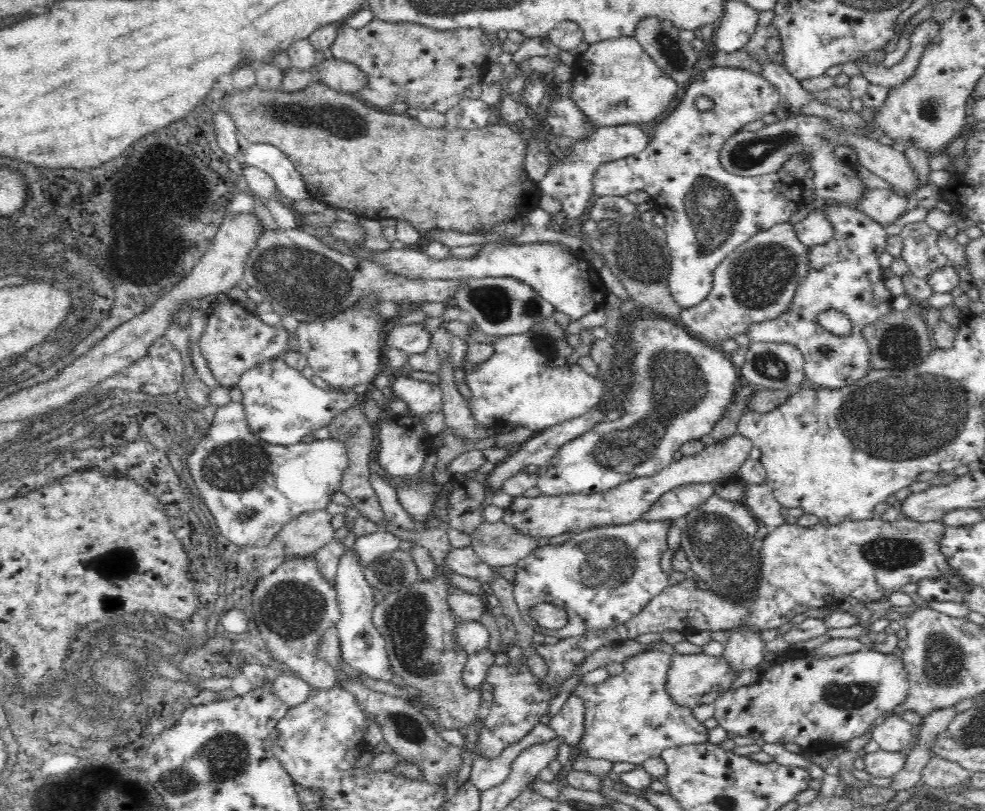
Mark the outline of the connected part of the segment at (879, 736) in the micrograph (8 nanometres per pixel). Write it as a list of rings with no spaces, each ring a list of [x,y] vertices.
[[[894,714],[873,728],[872,739],[880,744],[880,749],[900,752],[909,745],[912,728],[910,722]]]

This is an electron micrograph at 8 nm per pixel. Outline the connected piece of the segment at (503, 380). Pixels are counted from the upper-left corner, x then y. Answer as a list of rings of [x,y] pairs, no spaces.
[[[525,333],[504,336],[494,344],[495,353],[476,369],[465,374],[466,385],[472,391],[468,405],[478,423],[503,428],[509,423],[541,432],[561,422],[579,418],[601,405],[604,384],[589,376],[578,365],[551,368],[546,364],[556,358],[552,338]]]

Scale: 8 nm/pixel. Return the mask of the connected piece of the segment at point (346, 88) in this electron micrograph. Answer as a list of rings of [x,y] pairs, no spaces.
[[[332,57],[318,64],[314,62],[313,66],[317,67],[321,82],[324,82],[332,90],[344,94],[354,94],[358,90],[362,90],[364,84],[368,84],[364,71],[345,60],[338,60]]]

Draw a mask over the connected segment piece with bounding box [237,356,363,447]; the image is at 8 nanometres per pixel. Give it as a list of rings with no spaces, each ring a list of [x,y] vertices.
[[[285,356],[264,362],[244,372],[237,387],[242,391],[241,404],[246,411],[250,432],[268,444],[284,447],[298,444],[304,440],[304,436],[313,434],[318,428],[328,426],[334,416],[352,408],[359,402],[359,398],[363,398],[351,390],[344,394],[332,388],[326,392],[314,386],[300,370],[287,364]]]

